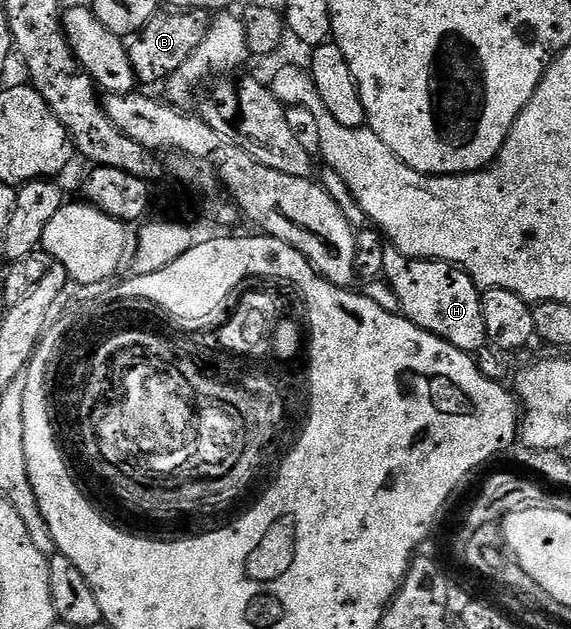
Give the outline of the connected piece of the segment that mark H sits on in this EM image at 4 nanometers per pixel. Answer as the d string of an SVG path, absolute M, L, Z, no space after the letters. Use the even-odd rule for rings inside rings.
M386 248L382 254L382 270L390 281L390 290L398 301L397 309L402 317L471 356L477 355L477 350L487 345L482 294L461 266L405 258L399 250Z

